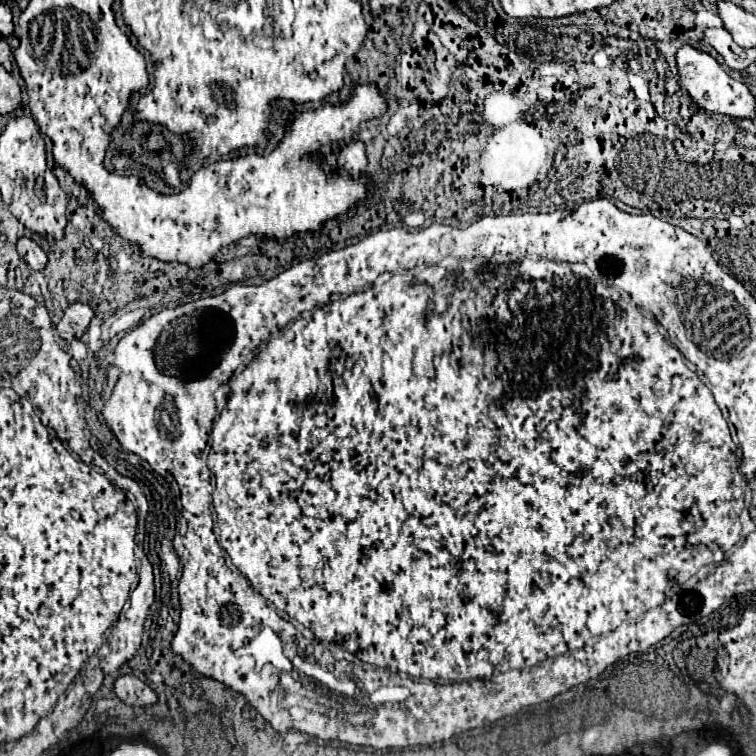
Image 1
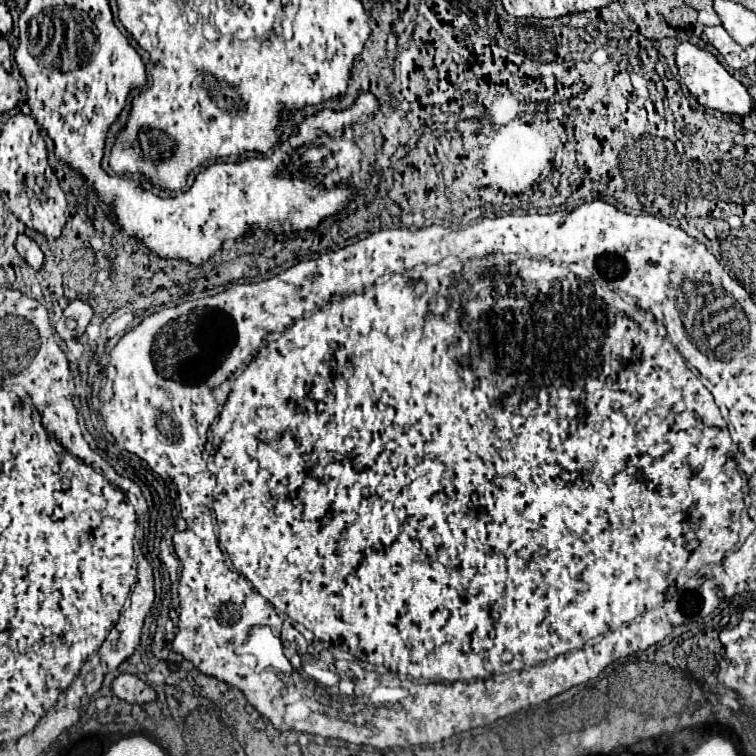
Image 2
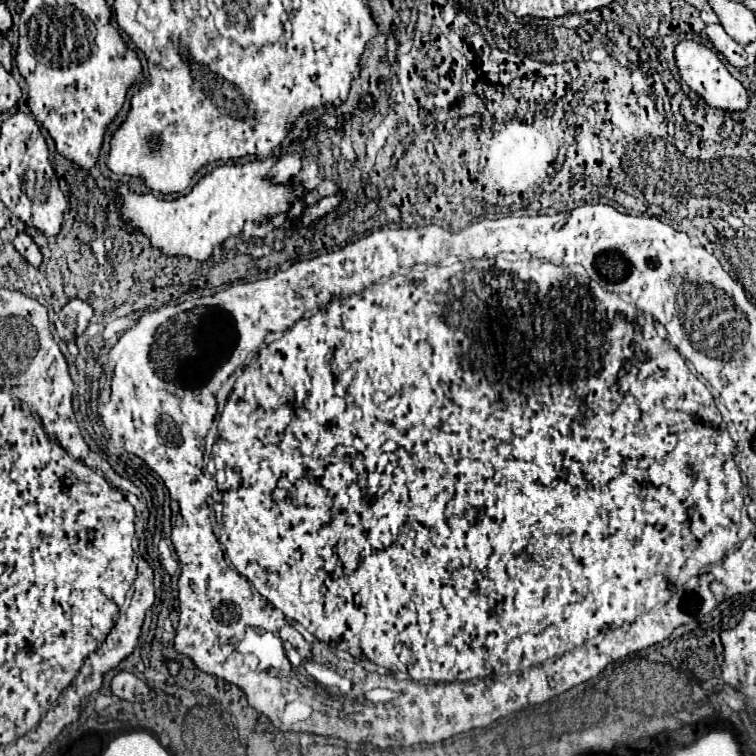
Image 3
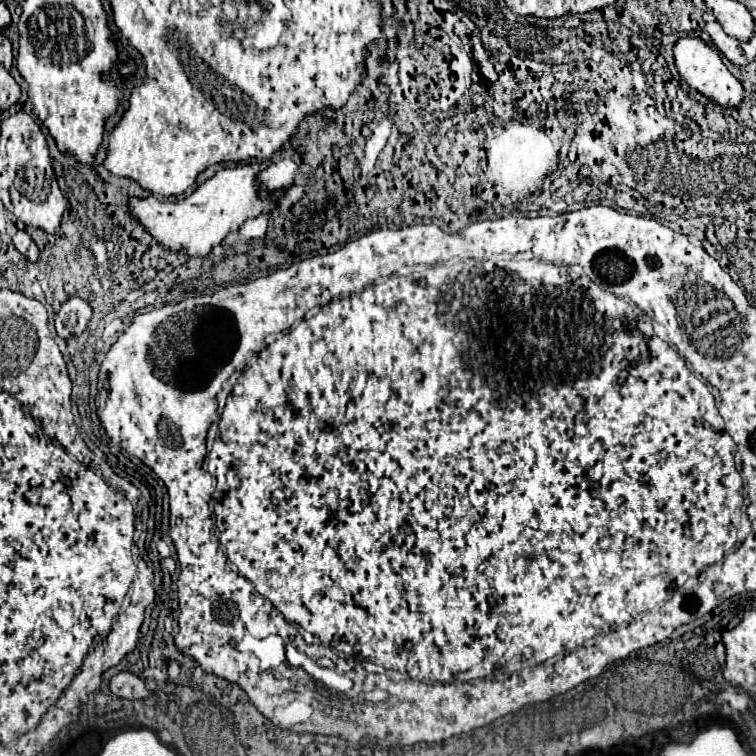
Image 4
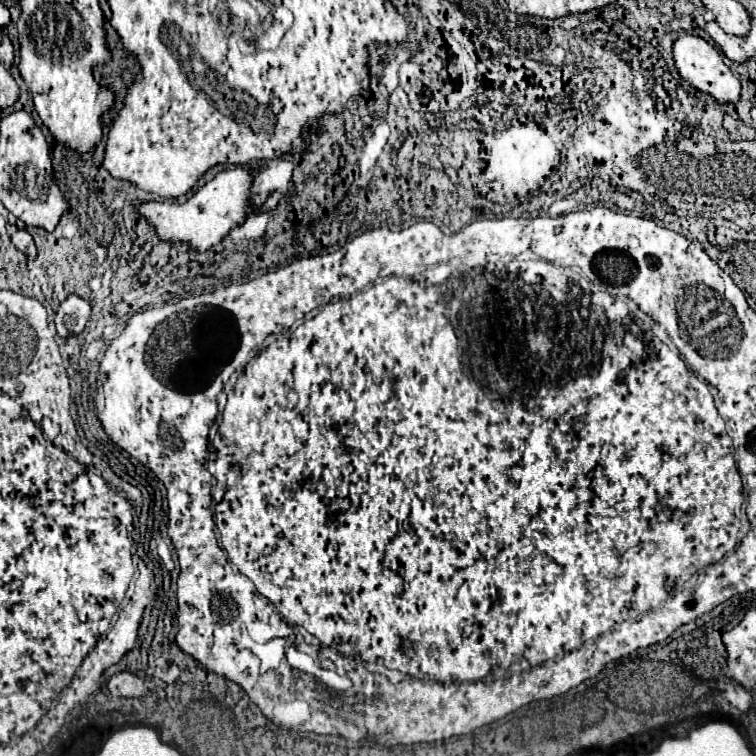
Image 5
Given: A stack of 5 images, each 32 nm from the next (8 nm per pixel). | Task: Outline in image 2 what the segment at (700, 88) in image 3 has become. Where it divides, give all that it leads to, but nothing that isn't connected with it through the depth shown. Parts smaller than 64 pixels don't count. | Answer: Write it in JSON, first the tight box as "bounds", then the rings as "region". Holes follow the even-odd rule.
{"bounds":[676,42,752,116],"region":[[[682,42],[676,50],[676,66],[680,80],[686,84],[690,94],[706,108],[718,110],[722,114],[738,114],[738,116],[750,116],[752,114],[752,98],[742,82],[732,78],[726,68],[708,52],[702,50],[690,42]]]}

